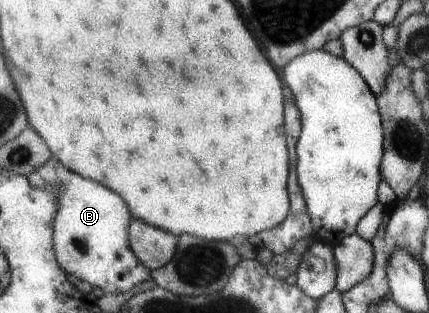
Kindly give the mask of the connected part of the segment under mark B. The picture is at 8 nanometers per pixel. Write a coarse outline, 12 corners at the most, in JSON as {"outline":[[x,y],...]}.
{"outline":[[57,157],[59,265],[110,294],[152,278],[134,254],[133,213],[116,192]]}

